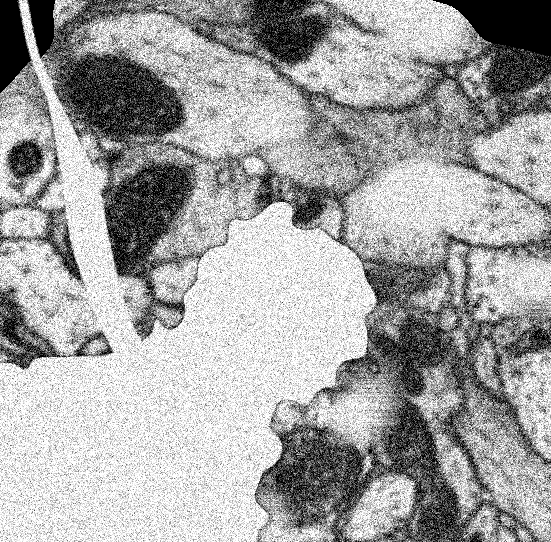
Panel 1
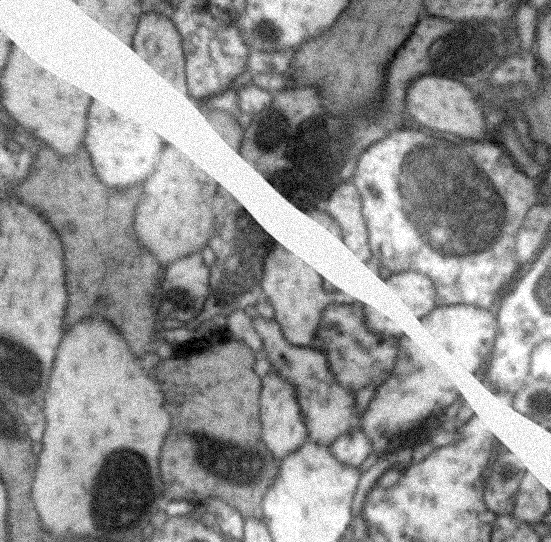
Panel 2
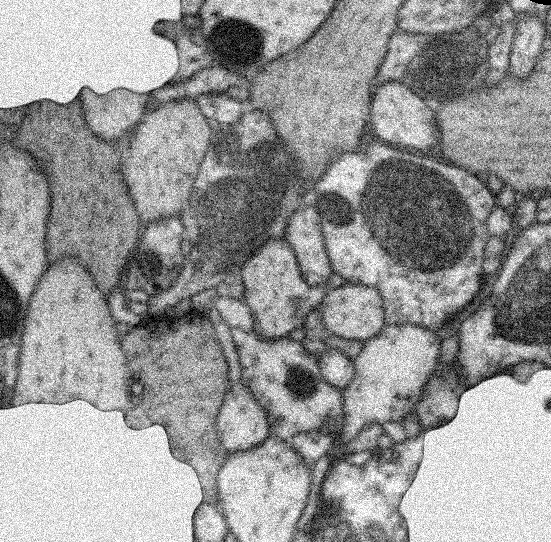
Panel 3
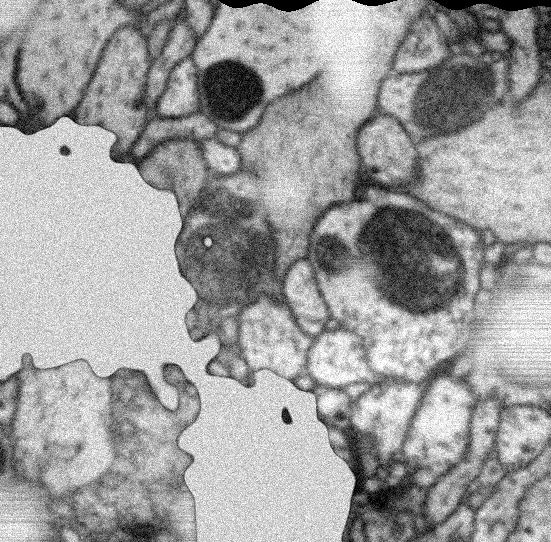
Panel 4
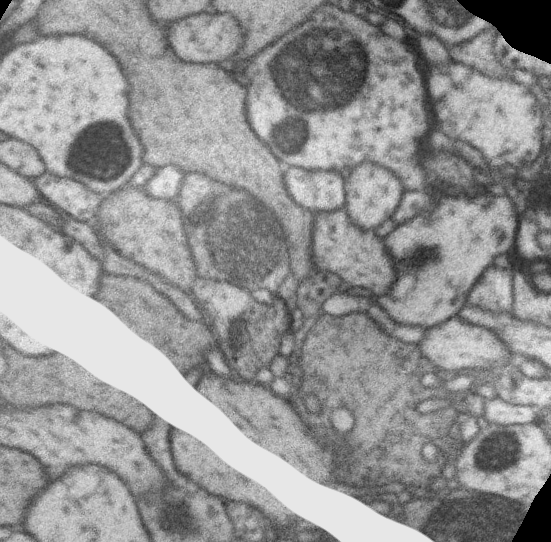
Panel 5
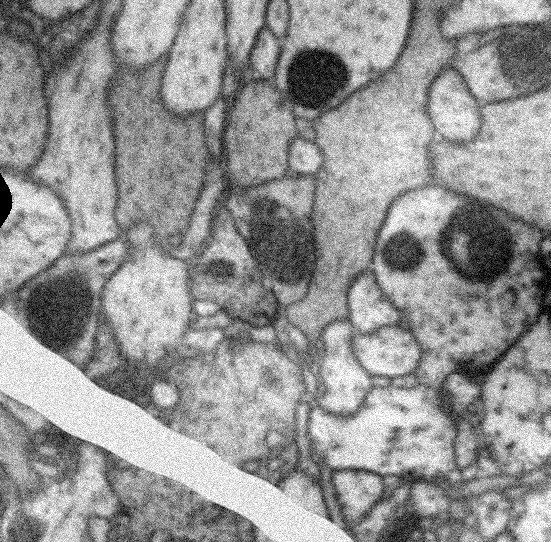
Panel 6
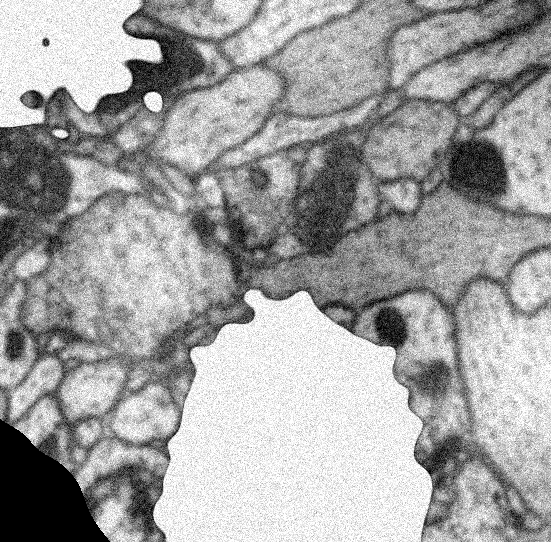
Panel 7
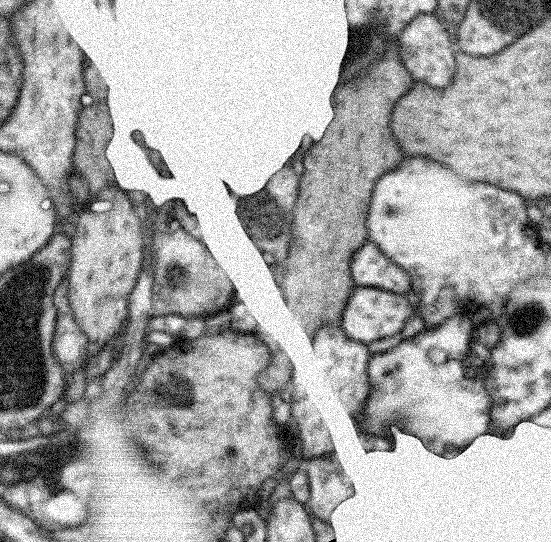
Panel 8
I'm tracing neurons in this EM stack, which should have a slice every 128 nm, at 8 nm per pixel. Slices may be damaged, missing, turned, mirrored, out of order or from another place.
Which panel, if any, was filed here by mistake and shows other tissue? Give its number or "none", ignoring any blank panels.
none

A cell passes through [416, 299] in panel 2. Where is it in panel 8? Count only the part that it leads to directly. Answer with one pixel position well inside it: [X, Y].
[370, 315]

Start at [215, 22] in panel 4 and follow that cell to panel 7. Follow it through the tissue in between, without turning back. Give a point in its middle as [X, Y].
[542, 155]

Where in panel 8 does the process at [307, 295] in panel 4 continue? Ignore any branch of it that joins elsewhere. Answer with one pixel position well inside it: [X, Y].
[371, 270]

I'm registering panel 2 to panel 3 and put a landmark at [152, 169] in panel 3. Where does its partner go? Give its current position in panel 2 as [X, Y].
[170, 194]

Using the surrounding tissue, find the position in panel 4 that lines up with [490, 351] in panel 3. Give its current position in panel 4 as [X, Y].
[482, 395]

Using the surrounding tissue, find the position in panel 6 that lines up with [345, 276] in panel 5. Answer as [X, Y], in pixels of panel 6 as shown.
[320, 360]

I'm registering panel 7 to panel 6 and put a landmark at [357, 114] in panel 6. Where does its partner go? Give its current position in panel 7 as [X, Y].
[473, 208]

